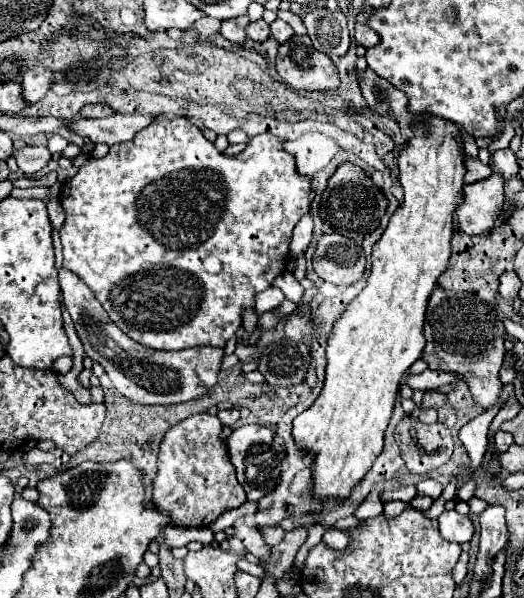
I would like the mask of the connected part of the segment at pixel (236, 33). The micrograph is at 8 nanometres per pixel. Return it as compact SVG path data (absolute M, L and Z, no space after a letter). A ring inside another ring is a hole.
M241 16L241 18L229 18L221 22L221 34L231 40L241 44L245 40L245 26L249 24L249 16Z

